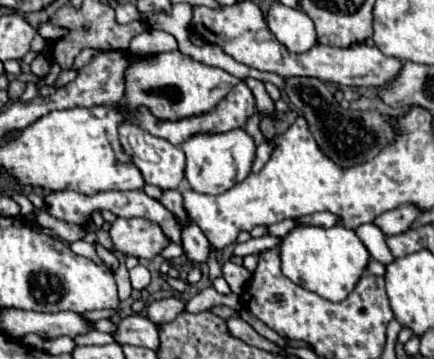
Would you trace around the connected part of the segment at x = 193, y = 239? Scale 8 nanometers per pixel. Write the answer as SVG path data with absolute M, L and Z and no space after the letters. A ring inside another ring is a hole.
M189 222L189 224L183 228L181 238L183 238L185 256L187 256L189 262L193 262L193 264L203 264L203 262L209 260L209 252L211 252L209 242L207 242L205 234L203 234L195 224Z

